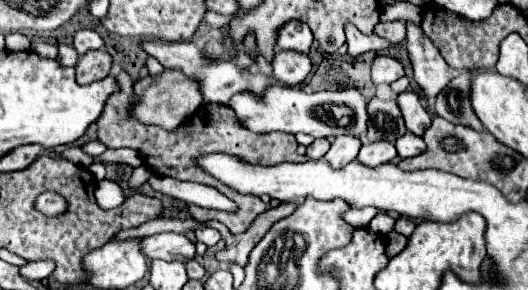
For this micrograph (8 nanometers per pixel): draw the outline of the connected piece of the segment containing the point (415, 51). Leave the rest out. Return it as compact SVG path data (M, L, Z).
M405 22L407 26L407 52L409 60L415 70L415 82L421 86L425 92L425 102L427 110L433 112L435 96L439 90L447 86L447 82L453 78L464 74L466 69L454 69L450 67L439 54L439 50L433 46L433 42L425 36L421 26L413 22Z

